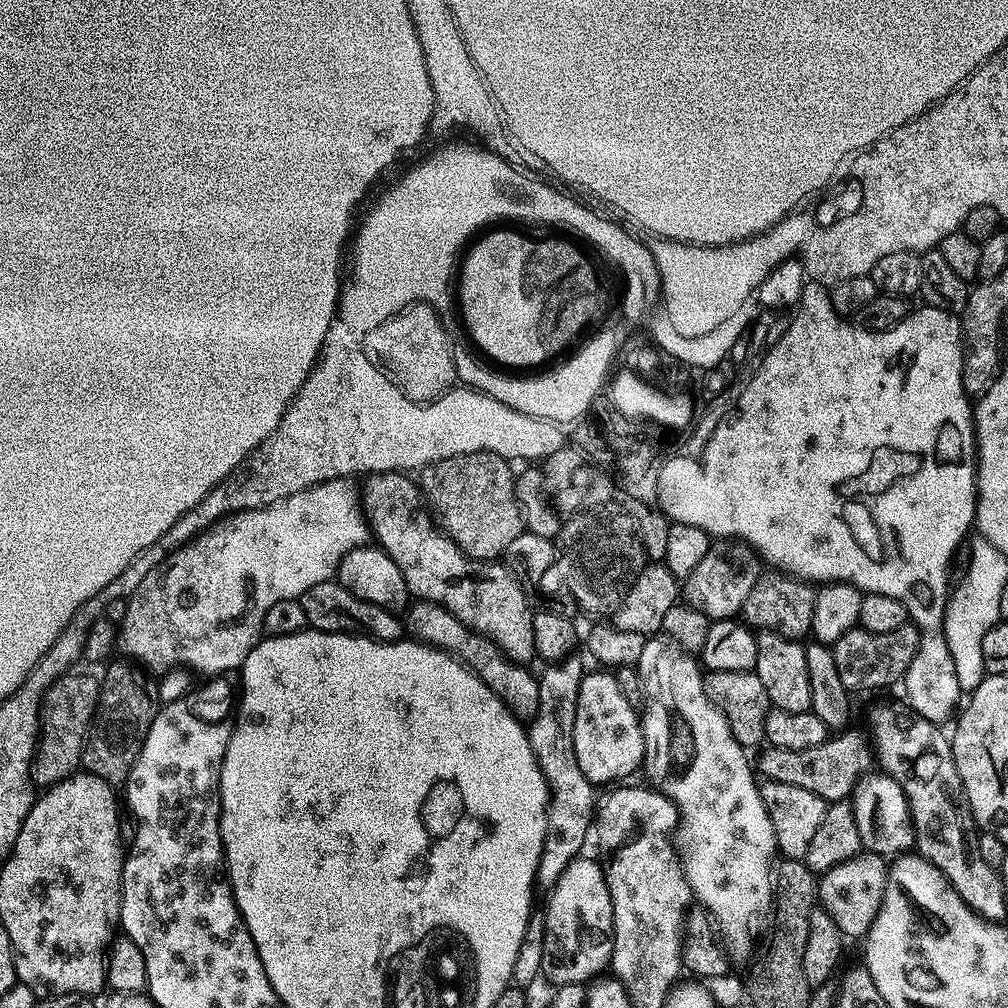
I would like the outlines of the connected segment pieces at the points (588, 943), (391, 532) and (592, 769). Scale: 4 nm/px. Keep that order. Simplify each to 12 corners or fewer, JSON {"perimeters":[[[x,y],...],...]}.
{"perimeters":[[[574,859],[547,893],[540,971],[588,982],[612,959],[604,873]],[[371,473],[358,503],[413,597],[505,656],[537,655],[534,612],[503,563],[468,557],[419,483]],[[608,670],[582,675],[573,742],[594,786],[630,775],[646,738]]]}

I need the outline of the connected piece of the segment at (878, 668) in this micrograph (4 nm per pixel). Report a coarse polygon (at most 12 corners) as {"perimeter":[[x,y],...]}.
{"perimeter":[[911,622],[850,629],[831,647],[854,694],[897,683],[918,655]]}

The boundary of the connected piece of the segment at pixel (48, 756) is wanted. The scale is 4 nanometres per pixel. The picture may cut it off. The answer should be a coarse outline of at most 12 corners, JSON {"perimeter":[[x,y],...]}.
{"perimeter":[[59,676],[38,704],[28,774],[47,790],[81,767],[101,685]]}

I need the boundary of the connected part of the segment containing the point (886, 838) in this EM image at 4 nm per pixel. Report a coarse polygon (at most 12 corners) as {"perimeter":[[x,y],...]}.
{"perimeter":[[890,775],[850,797],[861,845],[885,858],[916,843],[912,811]]}

